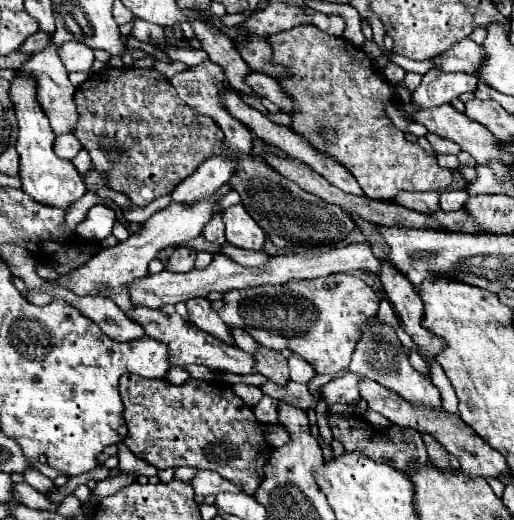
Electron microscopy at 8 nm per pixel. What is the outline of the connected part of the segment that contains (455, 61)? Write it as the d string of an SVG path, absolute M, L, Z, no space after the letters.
M468 37L452 45L448 53L434 57L436 65L442 67L442 71L462 71L468 75L476 75L484 59L486 59L486 51Z

